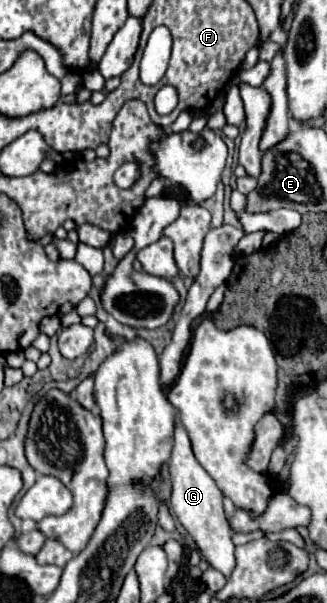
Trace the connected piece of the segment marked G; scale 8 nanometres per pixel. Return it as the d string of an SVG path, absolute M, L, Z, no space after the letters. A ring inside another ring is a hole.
M176 425L174 439L176 439L174 449L168 459L168 469L172 479L172 512L179 523L182 523L186 533L194 539L196 547L200 549L200 553L204 555L209 565L222 571L222 575L228 579L232 575L232 569L236 567L236 557L234 557L234 543L230 537L230 529L222 511L222 491L216 487L214 479L196 461L190 447L188 433L182 425Z

